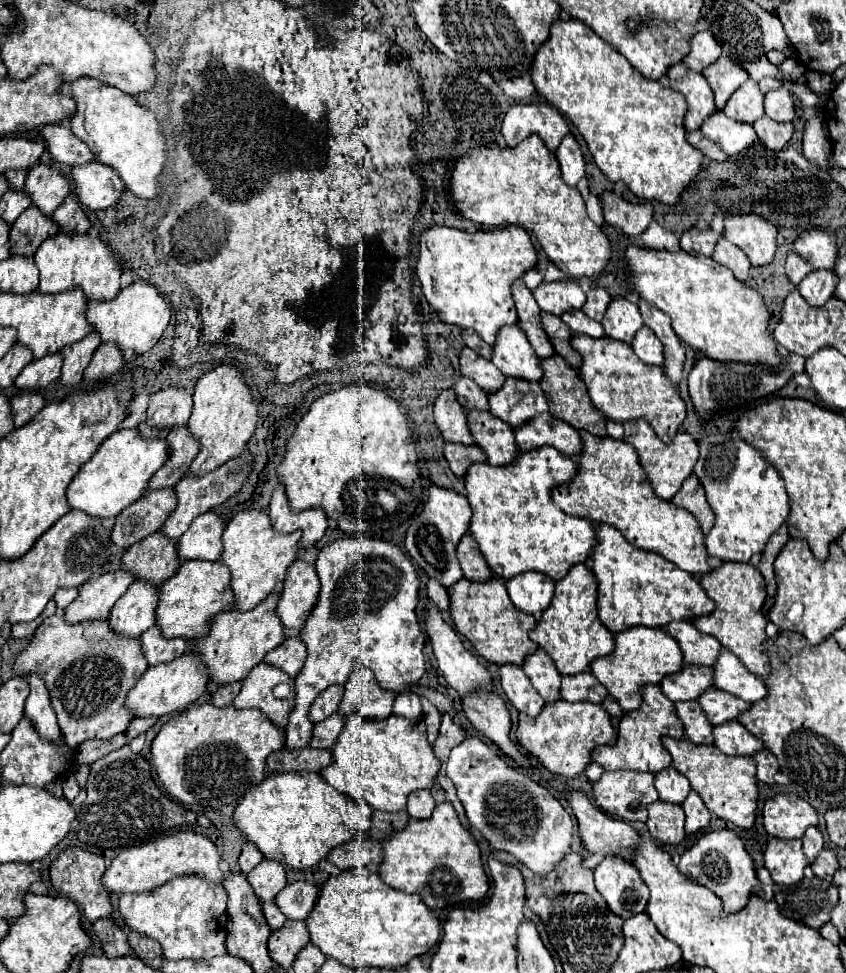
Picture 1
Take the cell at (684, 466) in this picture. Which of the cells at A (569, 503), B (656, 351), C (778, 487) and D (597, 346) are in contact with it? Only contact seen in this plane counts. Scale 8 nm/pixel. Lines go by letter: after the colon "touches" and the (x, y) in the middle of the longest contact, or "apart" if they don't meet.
A: touches (652, 487)
B: apart
C: touches (697, 459)
D: touches (652, 429)

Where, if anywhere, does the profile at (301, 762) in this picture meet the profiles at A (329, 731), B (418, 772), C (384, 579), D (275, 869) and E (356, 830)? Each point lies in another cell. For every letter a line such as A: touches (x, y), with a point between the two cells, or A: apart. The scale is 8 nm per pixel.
A: touches (320, 748)
B: touches (331, 763)
C: touches (296, 748)
D: apart
E: touches (293, 771)

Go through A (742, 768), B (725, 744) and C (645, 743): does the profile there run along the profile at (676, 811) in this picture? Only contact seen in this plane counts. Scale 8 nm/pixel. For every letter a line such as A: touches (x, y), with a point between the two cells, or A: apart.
A: apart
B: apart
C: apart

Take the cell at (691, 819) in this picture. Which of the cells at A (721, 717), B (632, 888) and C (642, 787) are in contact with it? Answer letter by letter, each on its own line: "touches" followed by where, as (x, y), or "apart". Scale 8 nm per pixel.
A: apart
B: apart
C: apart

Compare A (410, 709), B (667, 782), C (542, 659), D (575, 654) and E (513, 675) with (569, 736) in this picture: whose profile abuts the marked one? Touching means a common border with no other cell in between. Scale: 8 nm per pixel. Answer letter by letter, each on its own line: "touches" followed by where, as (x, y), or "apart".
A: apart
B: apart
C: touches (553, 702)
D: apart
E: touches (533, 716)

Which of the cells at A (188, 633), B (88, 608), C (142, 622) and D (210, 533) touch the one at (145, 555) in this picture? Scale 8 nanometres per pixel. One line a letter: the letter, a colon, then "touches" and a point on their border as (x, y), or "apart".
A: touches (173, 574)
B: touches (129, 571)
C: touches (147, 581)
D: touches (177, 551)

